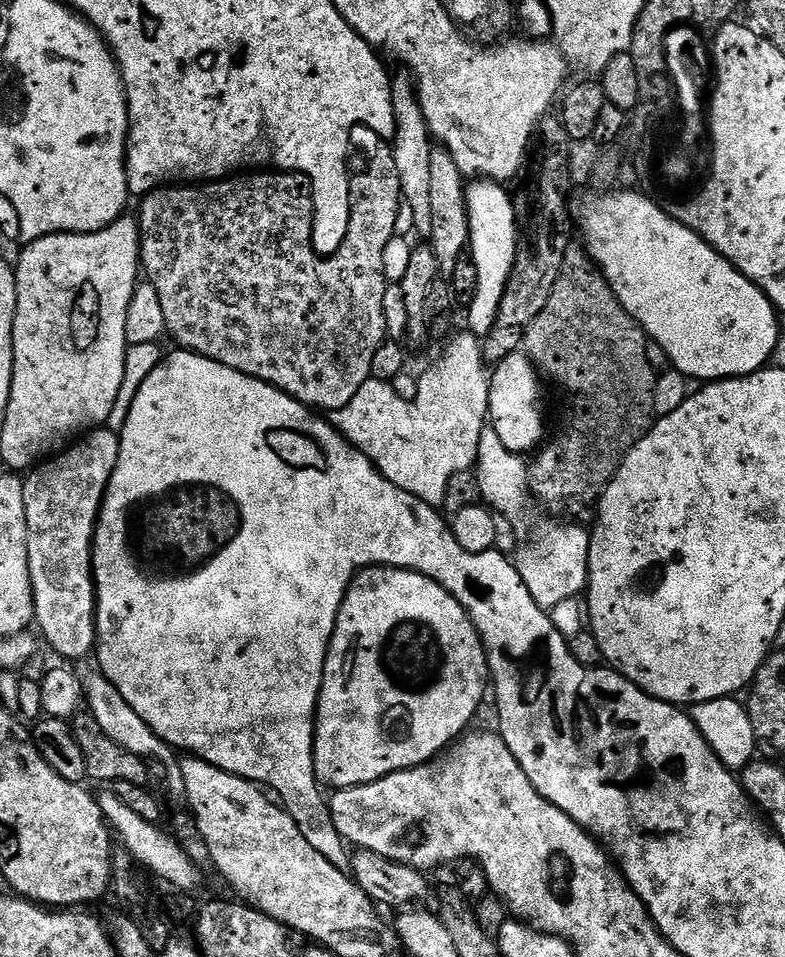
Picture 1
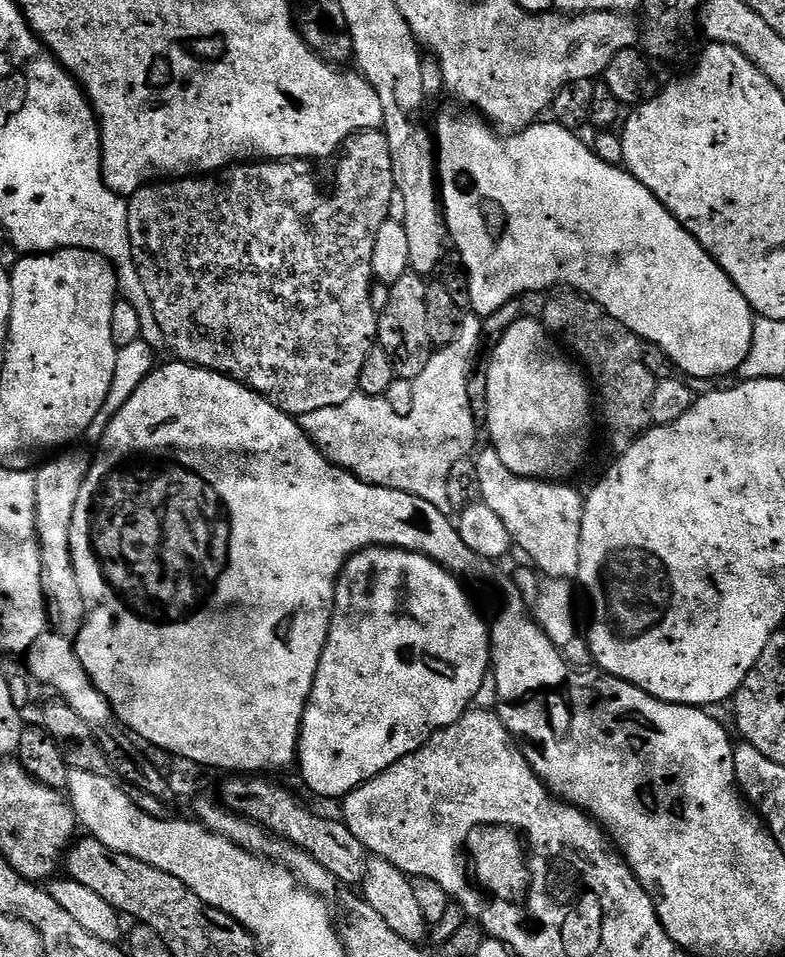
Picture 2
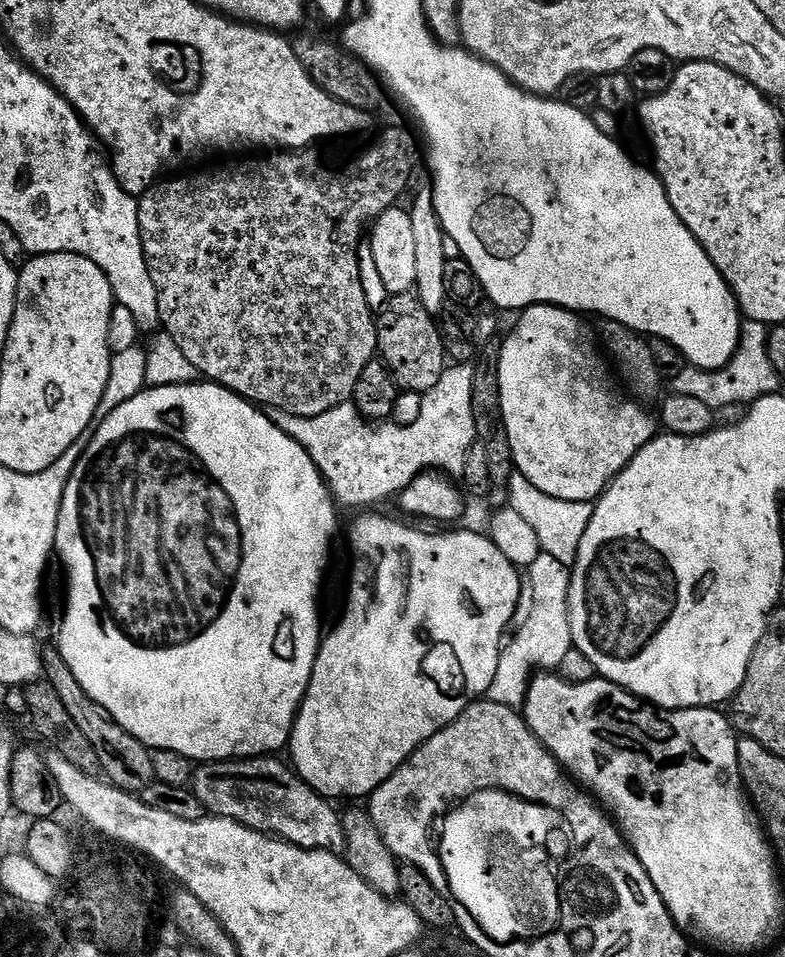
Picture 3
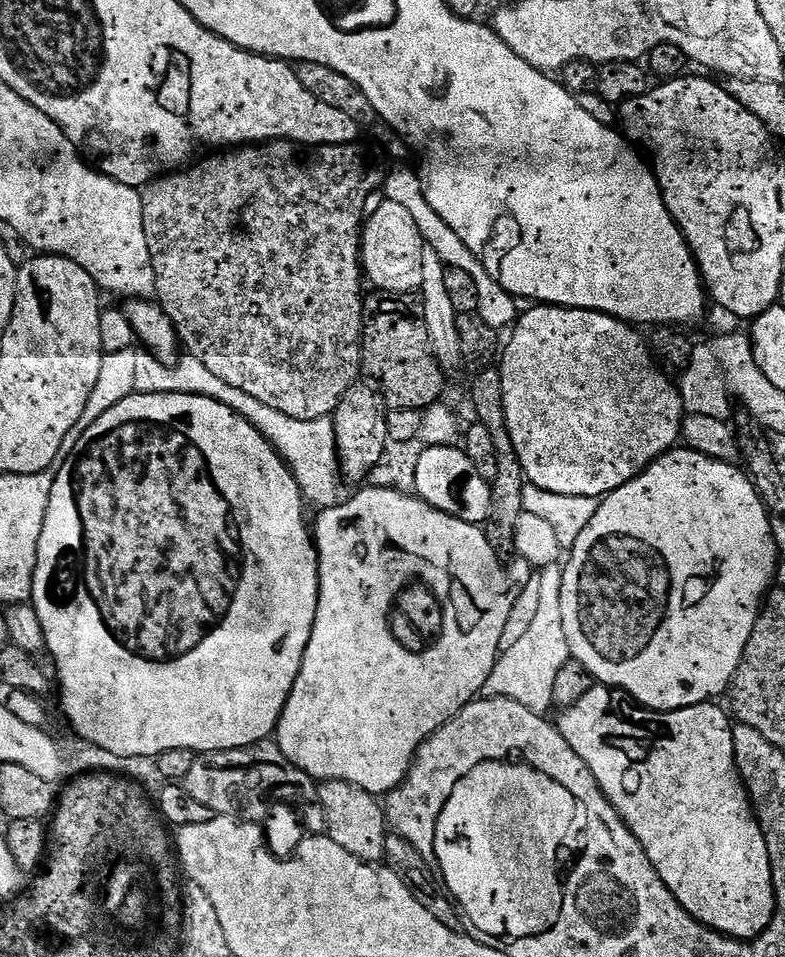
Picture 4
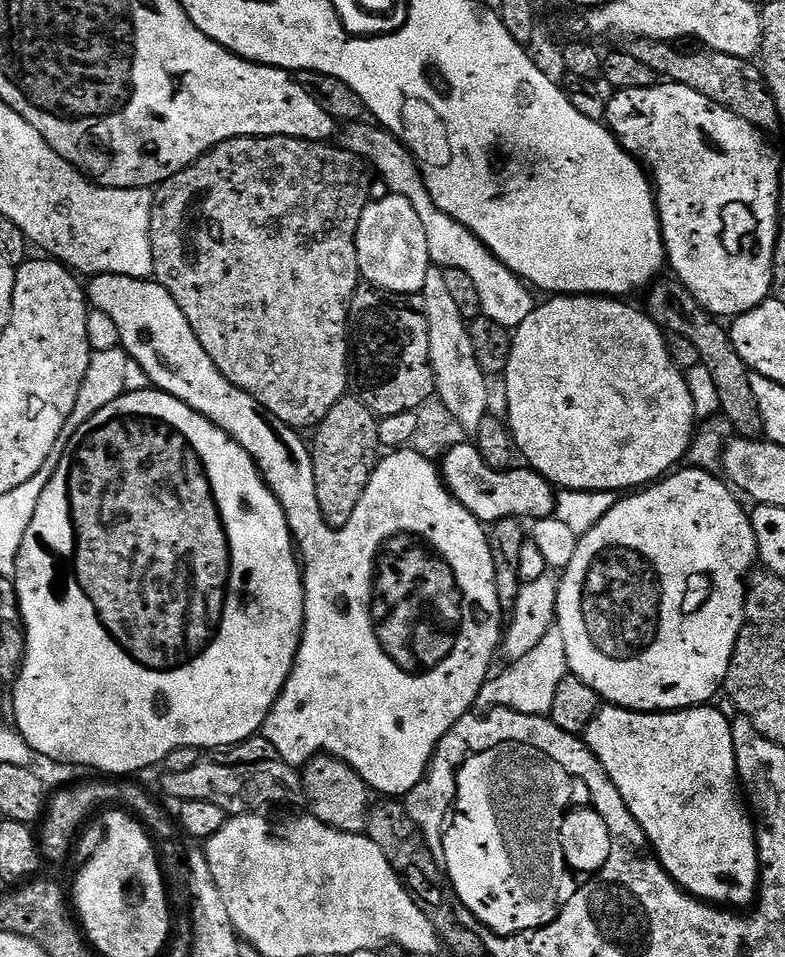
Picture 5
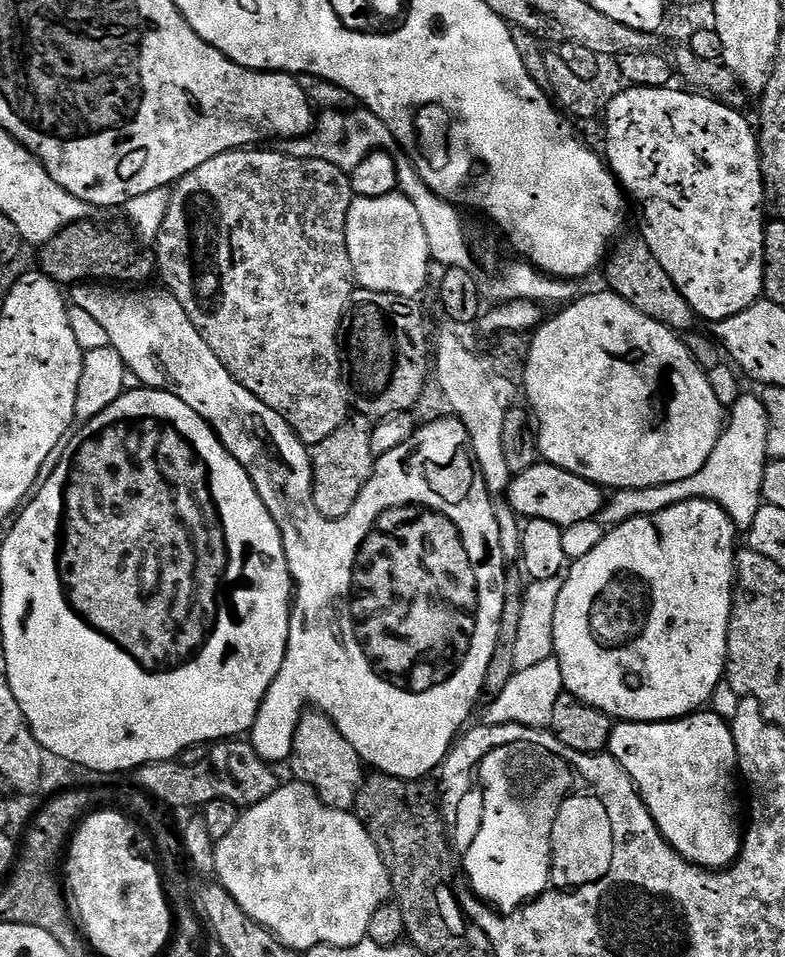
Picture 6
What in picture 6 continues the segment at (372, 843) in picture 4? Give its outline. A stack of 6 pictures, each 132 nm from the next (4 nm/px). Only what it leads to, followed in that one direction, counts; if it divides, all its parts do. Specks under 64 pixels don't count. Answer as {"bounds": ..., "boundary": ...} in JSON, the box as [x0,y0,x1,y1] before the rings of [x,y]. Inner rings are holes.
{"bounds":[291,710,366,810],"boundary":[[[319,710],[305,711],[296,722],[296,730],[291,733],[292,740],[292,772],[297,781],[308,784],[320,796],[320,800],[331,808],[352,810],[356,807],[356,795],[360,793],[360,785],[366,779],[366,768],[362,763],[358,750],[346,742],[346,738],[338,730],[336,723]]]}

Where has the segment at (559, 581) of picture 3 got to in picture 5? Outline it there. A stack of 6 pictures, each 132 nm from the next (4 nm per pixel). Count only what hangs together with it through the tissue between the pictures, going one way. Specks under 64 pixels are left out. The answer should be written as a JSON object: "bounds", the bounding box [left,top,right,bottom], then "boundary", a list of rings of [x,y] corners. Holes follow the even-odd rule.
{"bounds":[475,626,569,716],"boundary":[[[554,626],[546,634],[546,638],[542,638],[542,642],[538,642],[534,650],[530,650],[530,654],[511,661],[507,667],[505,672],[497,671],[485,682],[475,707],[480,710],[509,708],[531,716],[548,716],[554,706],[554,693],[558,690],[558,682],[562,682],[562,678],[569,675],[566,642],[562,642],[562,630]]]}

